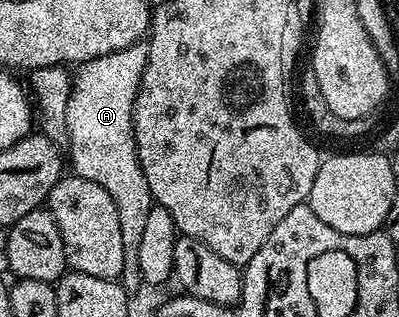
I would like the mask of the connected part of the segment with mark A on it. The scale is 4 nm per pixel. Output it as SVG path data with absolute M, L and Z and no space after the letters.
M140 41L112 55L78 64L76 71L79 72L74 72L71 81L67 110L70 170L85 177L85 181L97 181L97 185L113 197L121 221L121 245L125 245L125 257L131 265L137 261L137 249L141 246L145 221L153 205L145 173L141 173L133 133L133 109L146 60L147 45Z

